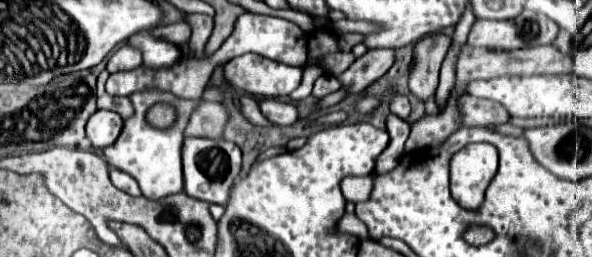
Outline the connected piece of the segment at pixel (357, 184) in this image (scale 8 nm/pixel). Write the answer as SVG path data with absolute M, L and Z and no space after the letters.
M348 176L342 180L342 194L348 202L364 202L374 190L374 176Z

